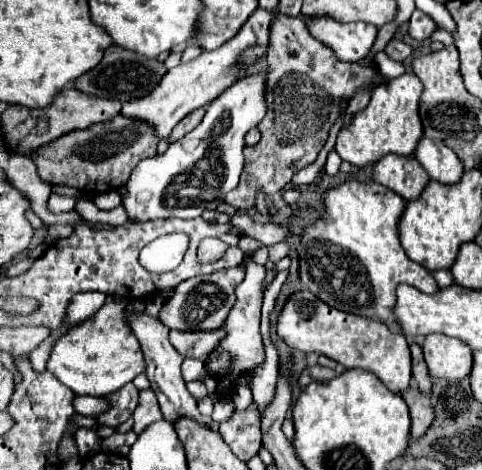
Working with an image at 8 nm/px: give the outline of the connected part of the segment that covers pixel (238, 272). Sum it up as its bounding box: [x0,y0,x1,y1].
[160,266,244,330]

